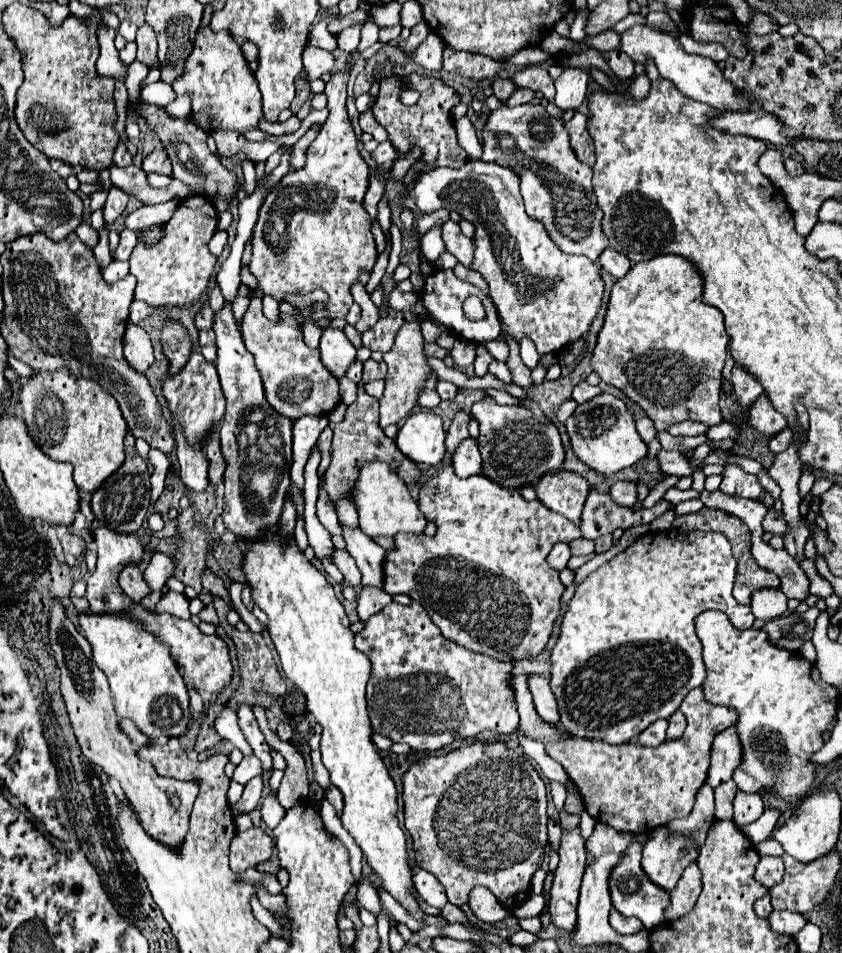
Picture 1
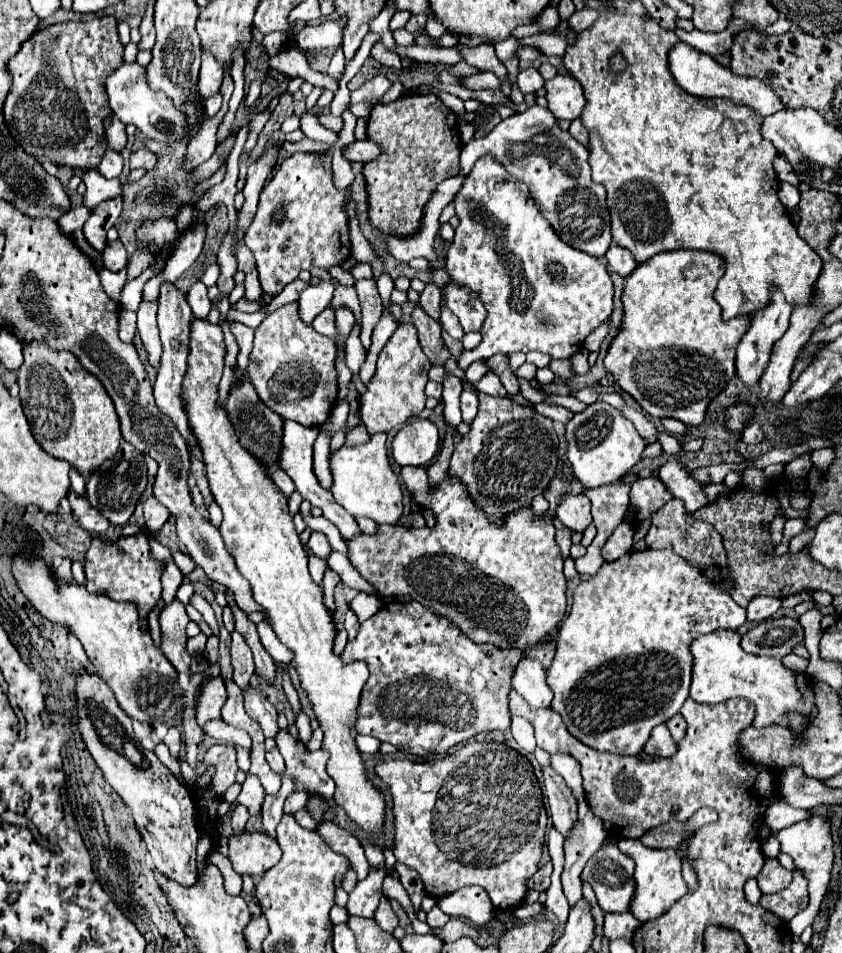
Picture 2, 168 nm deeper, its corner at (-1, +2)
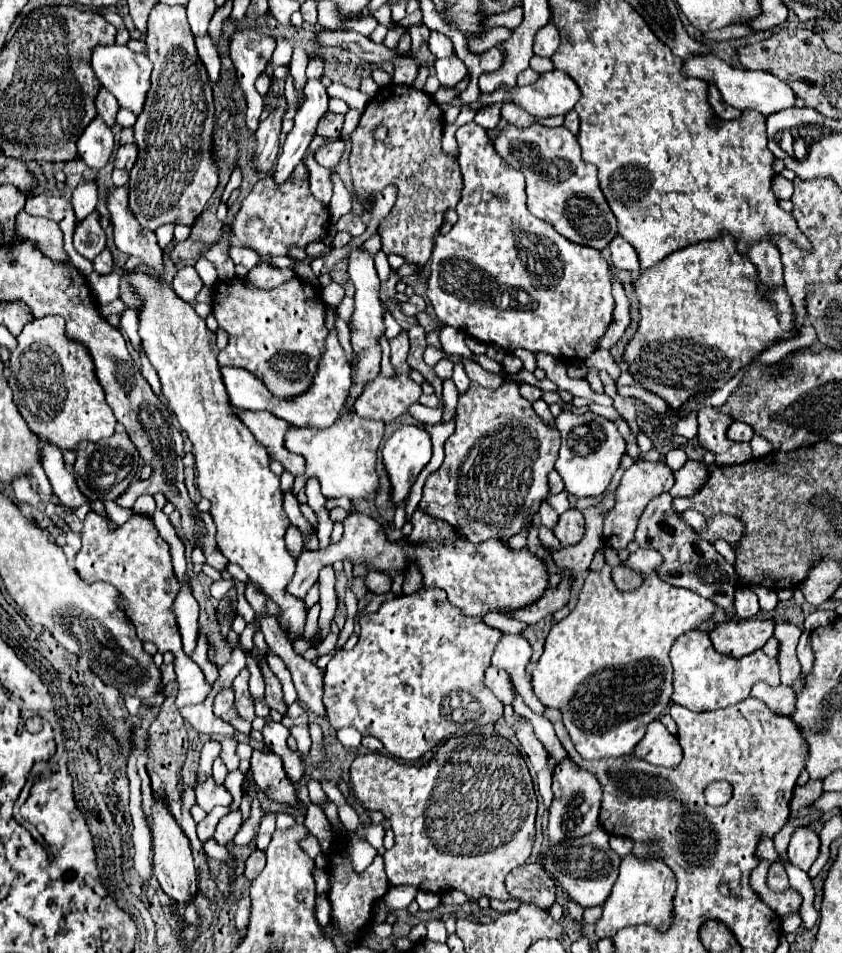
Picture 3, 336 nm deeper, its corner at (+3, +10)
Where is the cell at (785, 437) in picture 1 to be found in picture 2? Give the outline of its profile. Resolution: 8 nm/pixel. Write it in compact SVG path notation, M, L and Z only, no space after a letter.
M748 424L744 430L746 432L742 432L742 442L746 442L746 444L760 444L766 438L758 424Z

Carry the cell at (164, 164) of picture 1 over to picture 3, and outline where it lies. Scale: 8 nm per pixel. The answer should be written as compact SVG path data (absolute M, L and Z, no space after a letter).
M124 144L118 148L118 154L116 154L116 160L114 160L114 168L124 168L124 170L130 170L136 162L136 156L138 156L138 150L136 150L136 144Z

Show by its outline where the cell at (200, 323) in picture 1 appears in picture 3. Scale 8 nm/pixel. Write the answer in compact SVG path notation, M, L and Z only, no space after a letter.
M186 266L186 268L180 268L172 280L172 290L176 292L178 298L182 298L184 302L190 302L194 304L194 298L198 296L198 292L202 290L202 280L196 272L194 266Z

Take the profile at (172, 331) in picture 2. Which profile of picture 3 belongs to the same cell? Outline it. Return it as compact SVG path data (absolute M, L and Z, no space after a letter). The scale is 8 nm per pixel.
M112 188L106 194L110 226L114 230L114 246L128 256L138 256L150 268L162 272L162 250L152 230L142 228L128 208L128 188Z

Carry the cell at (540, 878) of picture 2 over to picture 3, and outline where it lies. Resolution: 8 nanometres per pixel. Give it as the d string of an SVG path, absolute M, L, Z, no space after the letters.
M542 863L522 864L506 876L506 888L510 898L522 904L536 904L542 910L550 910L556 902L556 884L544 872Z

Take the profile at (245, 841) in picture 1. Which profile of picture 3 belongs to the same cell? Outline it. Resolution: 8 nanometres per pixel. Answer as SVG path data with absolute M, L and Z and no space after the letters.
M254 850L254 852L248 856L248 860L246 860L244 876L252 882L252 880L262 872L264 864L266 864L266 854L264 854L264 852L260 852L260 850Z

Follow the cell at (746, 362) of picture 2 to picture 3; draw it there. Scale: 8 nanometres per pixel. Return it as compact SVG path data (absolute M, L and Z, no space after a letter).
M760 240L760 244L750 244L746 256L756 264L762 284L770 288L782 284L782 262L774 242Z

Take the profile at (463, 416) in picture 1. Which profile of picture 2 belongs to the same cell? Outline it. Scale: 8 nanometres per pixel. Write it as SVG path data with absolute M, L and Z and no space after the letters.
M464 390L460 394L460 410L462 410L462 422L470 424L476 416L476 410L478 410L478 396L474 392Z

